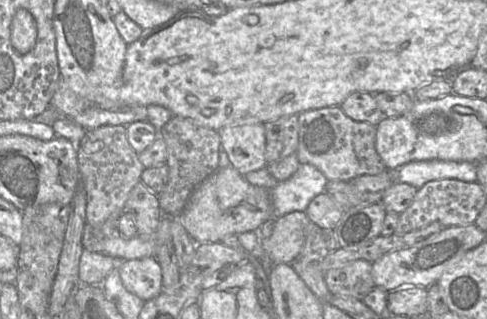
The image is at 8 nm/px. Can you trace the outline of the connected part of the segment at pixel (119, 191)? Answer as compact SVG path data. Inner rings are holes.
M124 125L86 130L77 146L81 184L86 192L86 222L98 227L110 218L120 217L133 187L141 181L144 166L127 139Z

